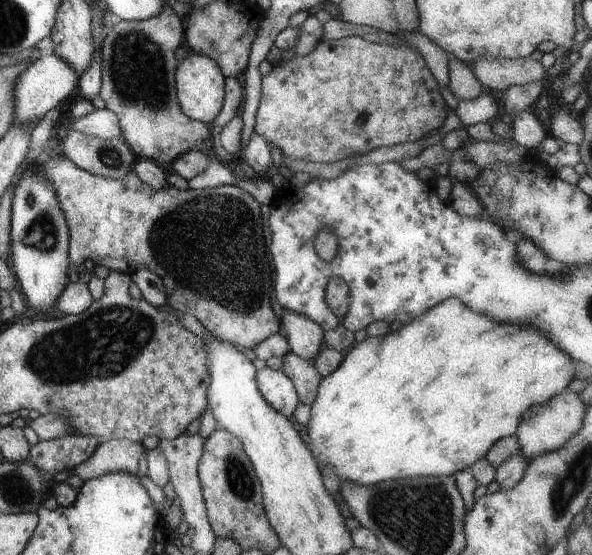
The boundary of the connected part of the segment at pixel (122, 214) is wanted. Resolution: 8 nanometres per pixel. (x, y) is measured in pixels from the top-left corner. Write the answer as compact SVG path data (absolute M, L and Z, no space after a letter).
M68 157L48 158L45 163L38 164L37 169L45 172L48 180L52 182L55 193L57 194L61 209L63 210L68 228L69 228L69 257L72 263L82 268L84 261L90 258L99 268L100 272L118 271L131 275L138 269L152 270L162 278L168 295L167 307L179 312L180 314L192 314L221 341L232 343L242 348L254 348L265 338L274 333L283 331L281 321L276 317L272 309L272 294L275 290L274 268L270 260L270 253L267 248L266 230L262 227L262 209L261 204L256 201L252 194L236 185L220 185L217 187L208 187L205 189L179 189L170 185L156 190L150 185L140 180L140 177L133 169L121 179L110 177L100 177L90 174L81 168L78 168Z

